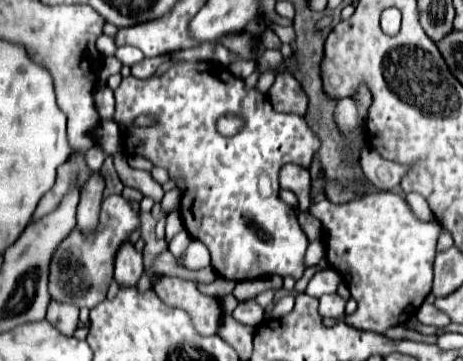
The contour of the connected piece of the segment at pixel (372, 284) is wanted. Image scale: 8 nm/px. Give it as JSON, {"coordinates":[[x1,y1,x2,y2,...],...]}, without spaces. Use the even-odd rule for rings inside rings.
{"coordinates":[[378,193,378,195,370,195,366,199,360,199,356,203,350,203,350,205,336,205,332,201,318,201,312,205,312,215,318,217,322,221,322,227,324,227,324,239,326,239,326,257,330,261,330,265,344,277,352,297,358,301,358,309,346,317,346,323,352,325,352,327,358,327,358,329,368,329,368,331,376,331,376,333,384,333,388,327,394,327,394,325,404,325,410,317,414,317,420,309,420,305,424,303,424,299,428,297,430,289,432,289,432,263,434,263,434,251,436,251,436,239,438,239,438,231,440,227,436,223,424,223,420,221,410,205,406,203,406,199,402,195,394,195,394,193]]}

